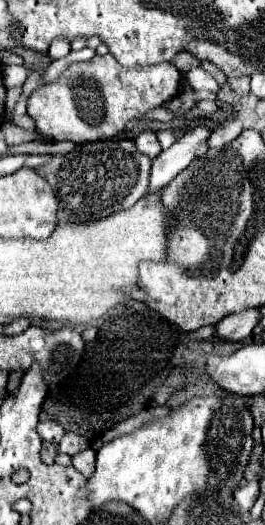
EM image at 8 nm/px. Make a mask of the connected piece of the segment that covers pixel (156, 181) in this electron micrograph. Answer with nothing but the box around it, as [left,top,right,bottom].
[149,127,209,193]

